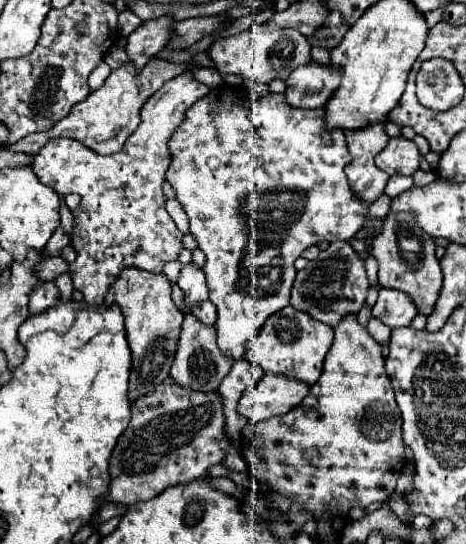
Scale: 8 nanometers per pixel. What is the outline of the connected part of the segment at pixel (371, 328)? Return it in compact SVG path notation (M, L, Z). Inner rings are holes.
M374 317L368 323L368 333L378 345L390 343L390 329L386 329L386 325L382 325L382 321L374 321Z

